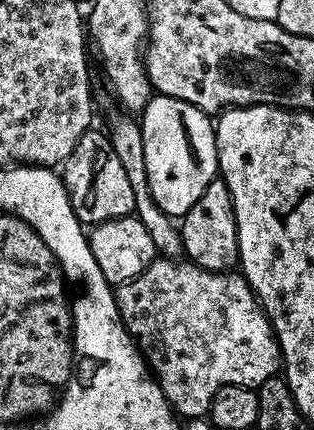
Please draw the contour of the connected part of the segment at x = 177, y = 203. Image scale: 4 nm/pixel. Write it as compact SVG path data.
M160 94L146 102L140 116L147 182L154 202L169 217L184 218L219 172L214 121L210 113L196 108L191 102Z

